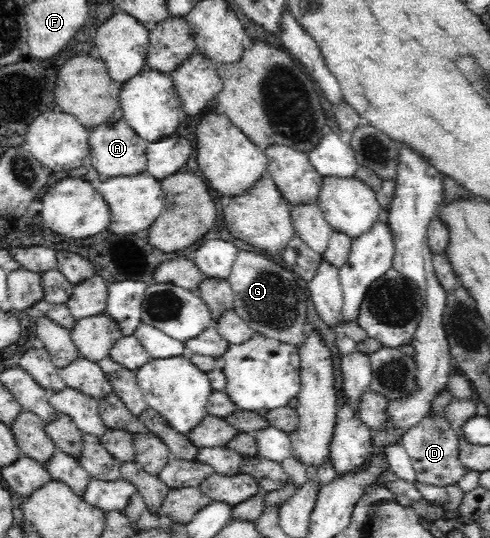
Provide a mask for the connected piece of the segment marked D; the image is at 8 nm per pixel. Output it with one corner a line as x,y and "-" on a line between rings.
430,412
413,428
406,430
401,443
409,455
411,464
416,472
416,480
431,486
447,486
457,484
466,473
463,463
459,460
458,435
450,427
450,421
444,412
440,417
431,417

